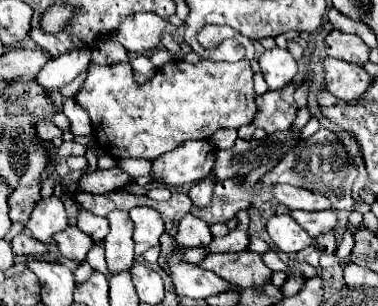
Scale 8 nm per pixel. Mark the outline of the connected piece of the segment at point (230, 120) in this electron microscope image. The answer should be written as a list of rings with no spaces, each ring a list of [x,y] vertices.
[[[205,26],[201,32],[203,36],[207,34],[207,40],[201,40],[205,48],[215,48],[221,40],[233,38],[245,46],[245,58],[233,64],[205,58],[197,64],[171,60],[145,86],[135,84],[129,62],[89,66],[85,84],[75,100],[89,112],[95,142],[105,154],[113,158],[155,160],[187,140],[207,140],[219,128],[241,128],[253,122],[257,112],[253,70],[249,66],[253,60],[253,42],[229,26]]]

